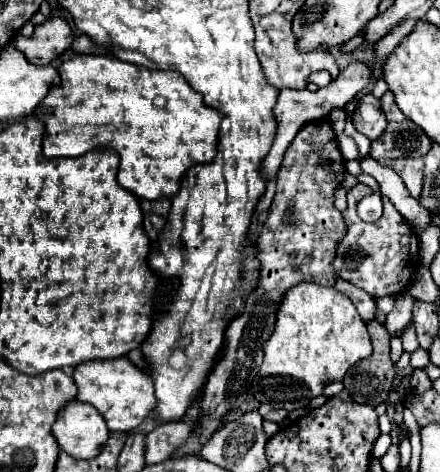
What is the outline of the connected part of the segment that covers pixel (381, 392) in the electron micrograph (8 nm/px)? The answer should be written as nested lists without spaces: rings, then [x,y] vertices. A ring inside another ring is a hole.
[[[375,318],[373,322],[367,322],[367,328],[373,342],[373,354],[357,362],[357,366],[353,366],[353,370],[349,370],[349,374],[343,378],[343,384],[355,402],[377,406],[387,402],[395,376],[395,368],[389,358],[391,336]]]

